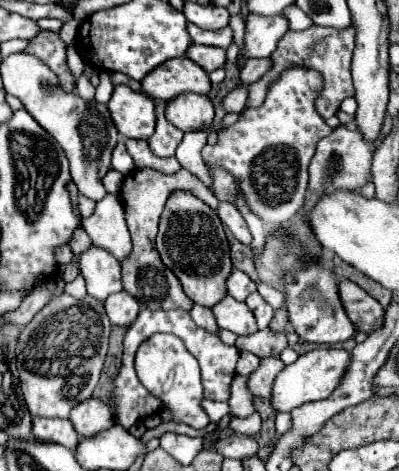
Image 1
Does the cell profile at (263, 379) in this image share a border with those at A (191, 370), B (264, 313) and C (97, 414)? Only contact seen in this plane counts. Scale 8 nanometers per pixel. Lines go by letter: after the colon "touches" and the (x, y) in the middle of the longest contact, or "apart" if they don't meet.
A: apart
B: apart
C: apart

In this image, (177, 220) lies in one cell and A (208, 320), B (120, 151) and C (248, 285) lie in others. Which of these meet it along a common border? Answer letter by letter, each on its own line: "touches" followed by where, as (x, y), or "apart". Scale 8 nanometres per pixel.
A: touches (201, 305)
B: apart
C: touches (226, 280)

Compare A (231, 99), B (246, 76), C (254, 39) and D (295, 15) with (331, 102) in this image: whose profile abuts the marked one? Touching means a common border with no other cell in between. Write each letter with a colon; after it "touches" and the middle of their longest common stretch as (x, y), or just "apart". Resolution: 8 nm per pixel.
A: touches (247, 96)
B: touches (263, 73)
C: touches (278, 42)
D: touches (300, 30)

